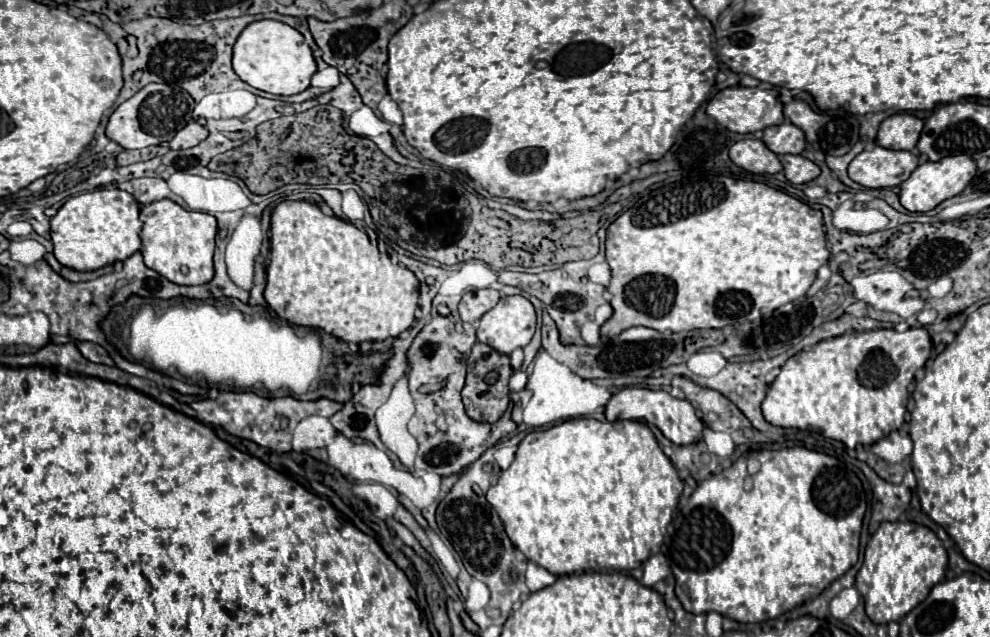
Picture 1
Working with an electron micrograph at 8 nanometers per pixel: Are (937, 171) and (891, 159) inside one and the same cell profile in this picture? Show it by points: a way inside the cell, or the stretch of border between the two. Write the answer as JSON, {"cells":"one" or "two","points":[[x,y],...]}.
{"cells":"two","points":[[900,185],[910,177],[910,174],[919,166],[921,161]]}

